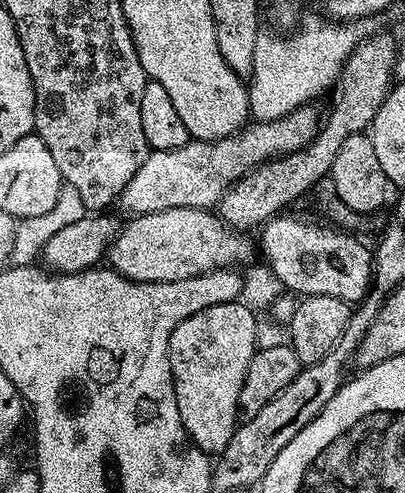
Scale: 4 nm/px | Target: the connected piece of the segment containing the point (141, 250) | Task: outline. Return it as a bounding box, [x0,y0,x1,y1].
[106,208,254,282]

